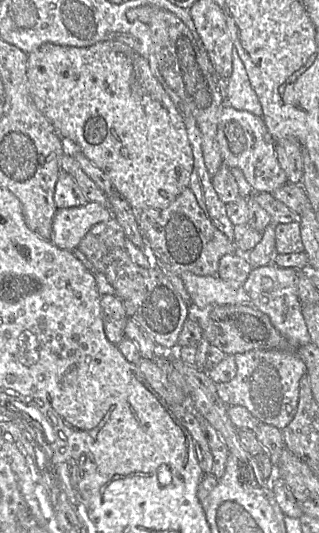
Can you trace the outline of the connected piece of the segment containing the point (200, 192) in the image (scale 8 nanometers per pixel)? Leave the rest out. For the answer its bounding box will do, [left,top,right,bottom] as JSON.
[163,82,234,239]

